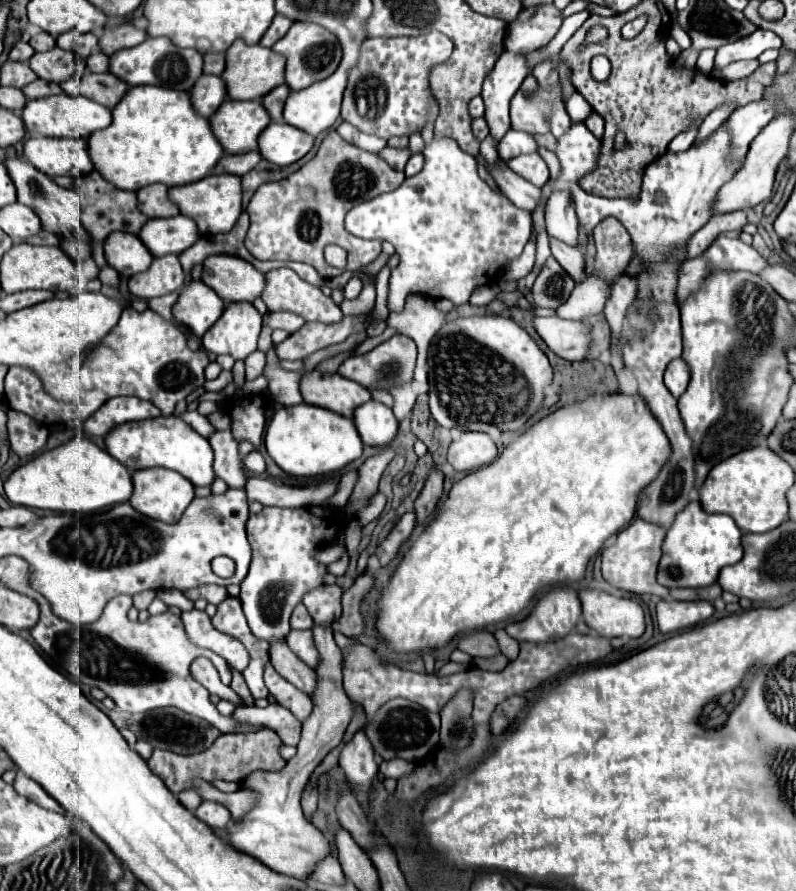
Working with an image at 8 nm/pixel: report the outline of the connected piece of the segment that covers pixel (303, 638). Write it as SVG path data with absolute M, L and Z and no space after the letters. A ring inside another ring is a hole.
M294 631L288 633L286 637L288 647L312 669L316 669L320 665L320 657L318 657L318 649L312 643L312 631Z

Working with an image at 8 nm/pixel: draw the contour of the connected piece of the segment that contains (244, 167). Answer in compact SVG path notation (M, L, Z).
M250 151L250 153L242 153L242 155L230 155L226 153L218 165L212 169L212 173L232 173L232 175L246 175L248 171L252 171L258 163L260 163L262 155L258 151Z

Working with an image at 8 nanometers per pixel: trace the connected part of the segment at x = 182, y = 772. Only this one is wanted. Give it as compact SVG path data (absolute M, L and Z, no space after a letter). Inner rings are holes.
M262 729L258 733L248 733L248 735L220 735L210 749L206 749L198 755L176 755L170 751L154 749L152 757L148 759L148 767L176 795L184 789L190 789L194 777L200 777L206 781L224 779L224 781L238 783L238 781L244 781L244 777L256 769L280 771L284 767L284 759L278 755L280 745L282 745L282 741L272 729Z

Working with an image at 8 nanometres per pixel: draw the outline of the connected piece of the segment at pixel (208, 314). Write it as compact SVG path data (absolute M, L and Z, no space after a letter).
M192 281L182 289L174 305L174 319L186 325L196 337L202 337L224 313L226 303L202 281Z

